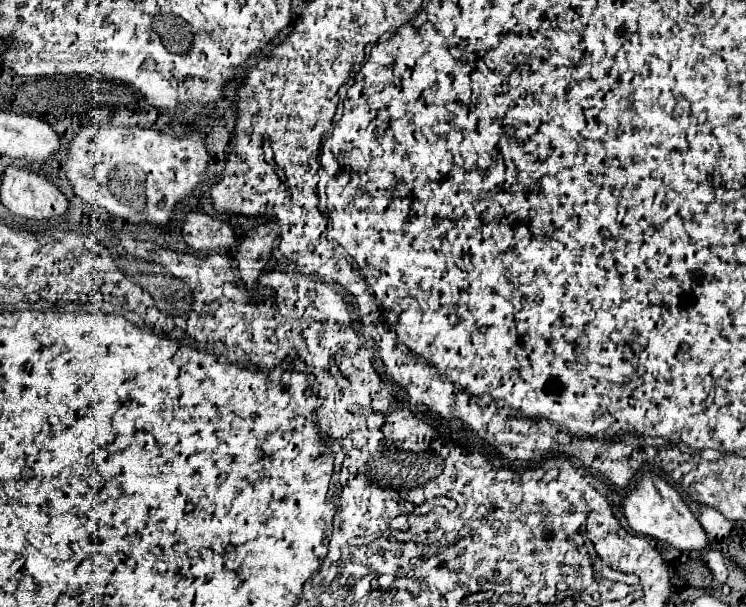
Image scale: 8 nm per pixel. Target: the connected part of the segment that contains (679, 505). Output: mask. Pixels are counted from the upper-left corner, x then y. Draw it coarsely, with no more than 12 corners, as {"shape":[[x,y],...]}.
{"shape":[[645,471],[623,499],[635,533],[679,551],[711,545],[683,497]]}

